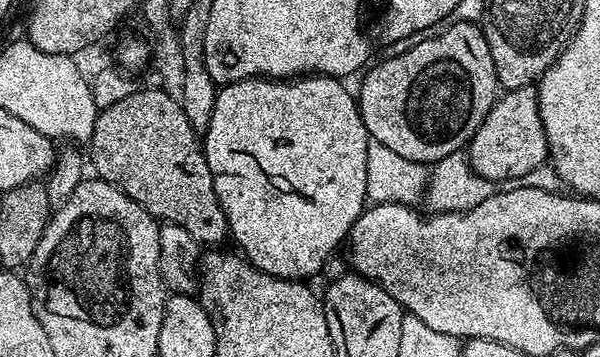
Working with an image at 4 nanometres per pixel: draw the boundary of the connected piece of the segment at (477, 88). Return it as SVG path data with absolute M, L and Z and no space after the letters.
M468 20L450 23L438 30L443 32L435 31L430 34L435 36L427 35L422 38L427 40L419 39L411 48L404 50L404 54L386 56L378 65L375 63L365 73L367 76L362 80L362 89L356 92L358 109L371 140L388 146L388 150L400 158L427 166L433 166L440 158L465 149L500 95L498 71L481 27Z

